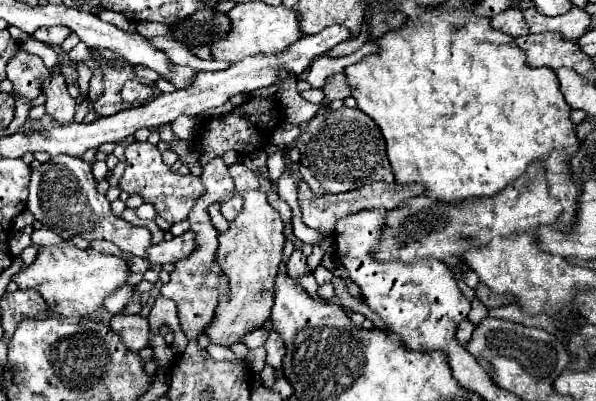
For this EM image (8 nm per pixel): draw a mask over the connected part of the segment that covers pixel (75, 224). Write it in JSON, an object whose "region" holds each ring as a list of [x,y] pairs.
{"region":[[[58,154],[52,156],[50,162],[40,164],[36,170],[32,170],[28,210],[34,214],[36,220],[44,224],[44,228],[60,234],[64,240],[70,240],[76,234],[86,240],[110,240],[120,250],[126,250],[140,258],[144,258],[146,248],[150,246],[148,228],[140,228],[112,216],[110,202],[100,196],[96,189],[92,166],[82,158]]]}

